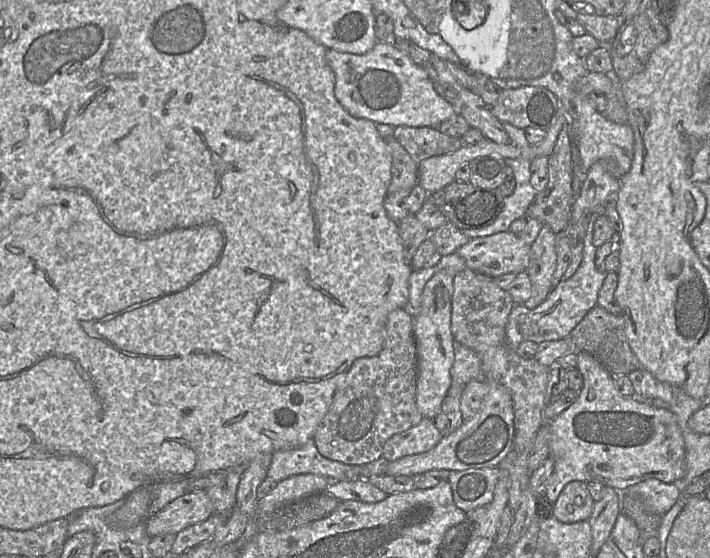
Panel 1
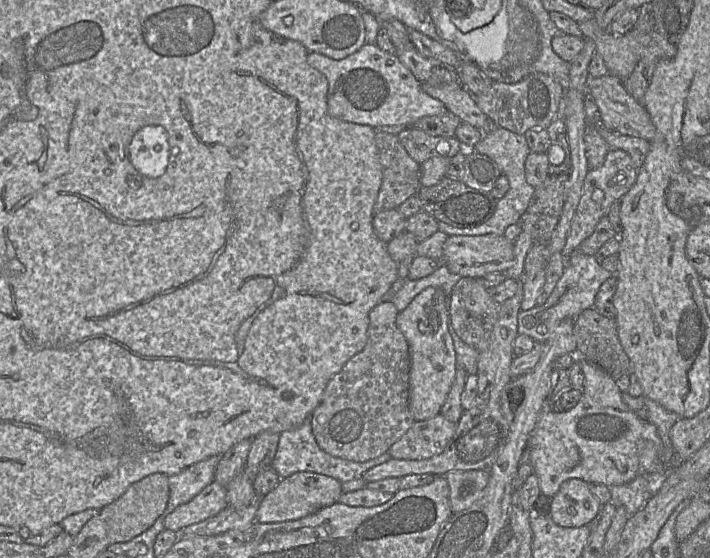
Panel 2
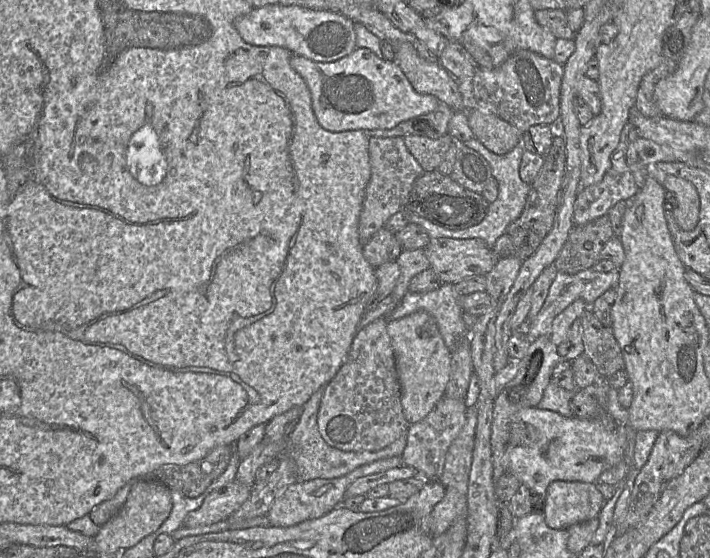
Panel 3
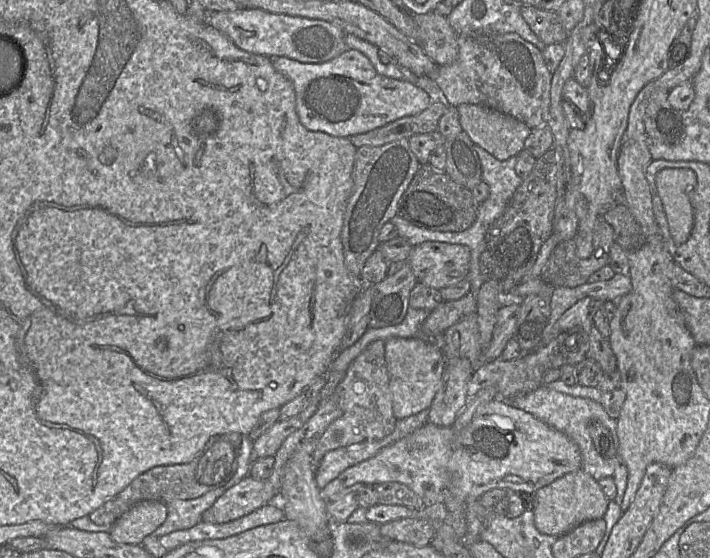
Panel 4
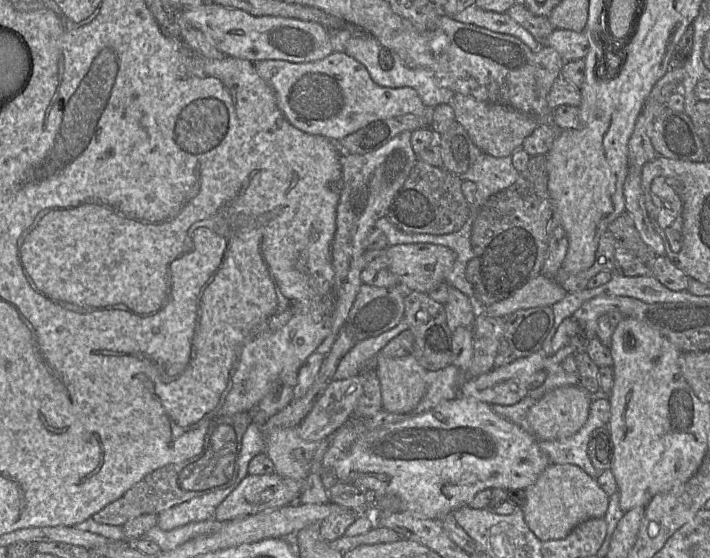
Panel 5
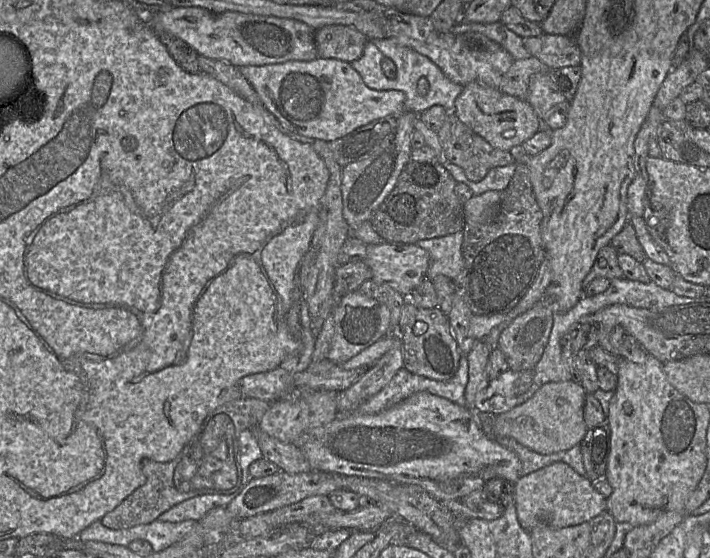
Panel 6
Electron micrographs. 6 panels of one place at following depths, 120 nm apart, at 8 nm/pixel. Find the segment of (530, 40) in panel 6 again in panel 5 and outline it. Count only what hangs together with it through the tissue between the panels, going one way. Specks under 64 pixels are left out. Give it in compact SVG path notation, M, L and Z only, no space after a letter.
M555 29L543 46L555 49L564 62L584 59L589 51L589 41L585 32Z

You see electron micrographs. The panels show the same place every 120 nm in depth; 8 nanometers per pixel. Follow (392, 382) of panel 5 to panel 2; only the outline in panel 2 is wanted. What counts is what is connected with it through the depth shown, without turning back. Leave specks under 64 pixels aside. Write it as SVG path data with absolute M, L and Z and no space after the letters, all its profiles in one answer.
M427 287L399 312L396 326L405 337L410 352L409 410L415 422L440 413L456 376L456 354L448 326L449 298L442 289Z

